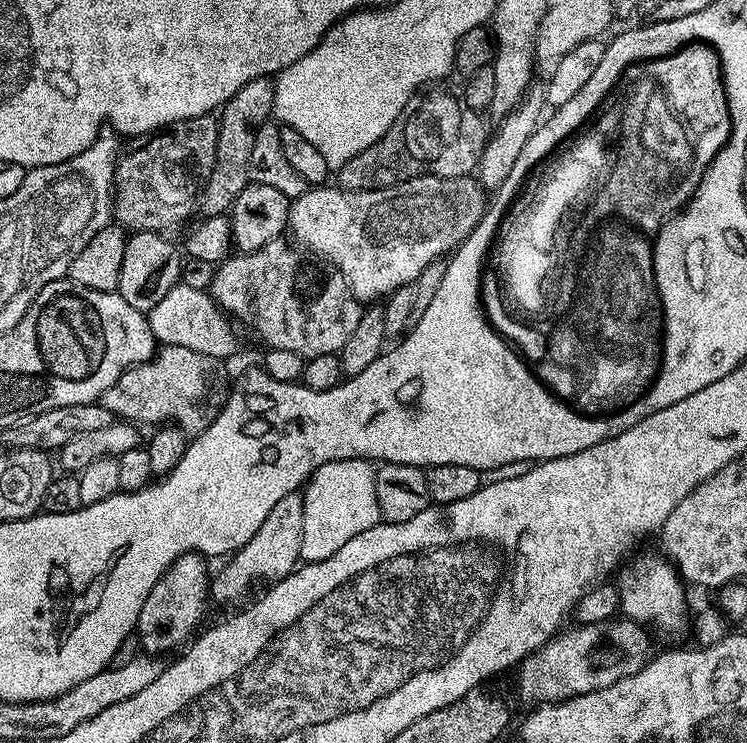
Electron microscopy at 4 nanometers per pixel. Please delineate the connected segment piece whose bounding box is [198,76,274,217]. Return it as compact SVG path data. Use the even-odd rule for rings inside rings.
M263 76L254 82L246 82L246 86L242 86L242 90L238 90L238 94L231 96L224 103L223 108L219 109L218 146L216 147L214 170L204 184L203 192L198 197L198 212L200 212L201 217L225 215L231 209L232 203L238 198L238 194L242 194L244 187L250 183L248 175L250 174L250 153L254 147L254 134L258 134L258 130L263 124L269 123L274 112L273 102L274 83L269 77Z

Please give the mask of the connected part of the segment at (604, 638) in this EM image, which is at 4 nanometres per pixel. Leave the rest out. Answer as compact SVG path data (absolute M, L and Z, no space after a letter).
M613 618L605 624L570 628L557 632L537 652L520 661L520 696L528 706L559 704L587 692L606 690L606 686L614 686L614 682L638 674L653 651L649 629L635 620Z

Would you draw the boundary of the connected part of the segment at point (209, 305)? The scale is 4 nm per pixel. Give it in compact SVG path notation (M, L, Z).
M187 282L175 284L170 294L166 294L166 298L162 298L162 302L158 302L158 306L151 308L146 315L154 338L161 345L186 346L186 350L194 350L200 356L213 356L219 361L236 352L236 336L228 325L229 317L205 289L203 292Z

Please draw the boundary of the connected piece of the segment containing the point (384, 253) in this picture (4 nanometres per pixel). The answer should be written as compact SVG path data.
M419 176L389 188L369 192L348 192L339 186L328 187L312 186L301 196L295 197L288 209L286 228L290 236L292 232L293 238L297 240L295 243L301 249L309 248L310 251L317 252L321 261L329 260L333 264L329 265L343 276L352 297L361 302L375 301L372 300L375 296L387 298L399 287L415 284L422 270L430 266L430 262L447 257L463 244L474 226L478 226L478 222L486 215L485 189L479 179L472 176Z

